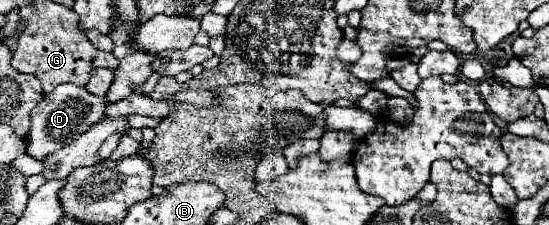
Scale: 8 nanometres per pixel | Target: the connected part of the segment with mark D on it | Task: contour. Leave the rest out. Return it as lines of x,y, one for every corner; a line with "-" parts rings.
61,84
51,94
43,96
43,100
31,110
31,128
27,134
27,154
35,160
43,160
45,156
57,152
59,148
77,140
83,132
87,132
93,124
105,118
101,110
105,110
105,98
95,98
85,88

